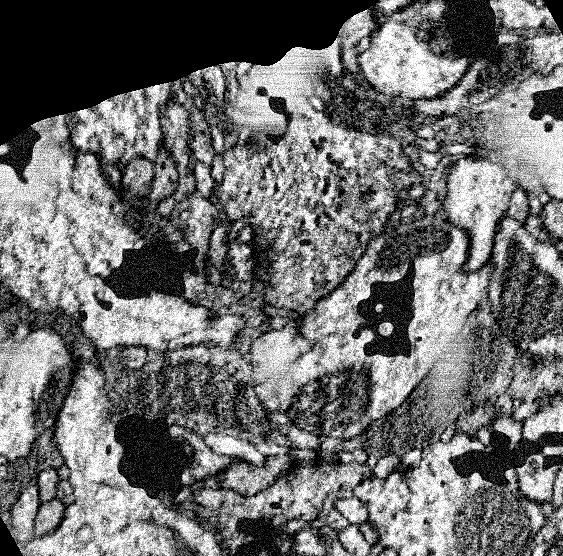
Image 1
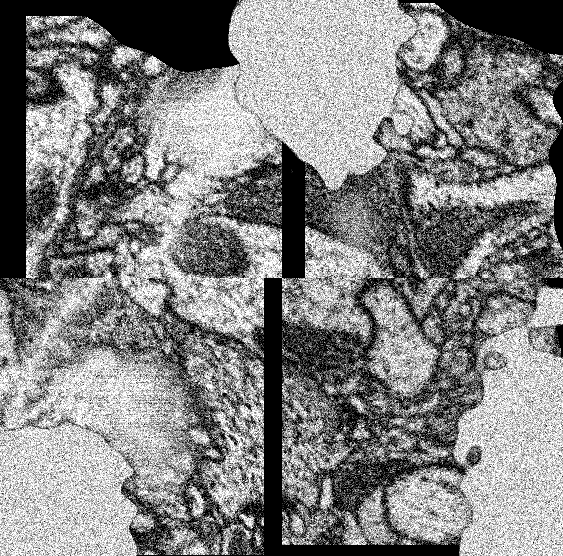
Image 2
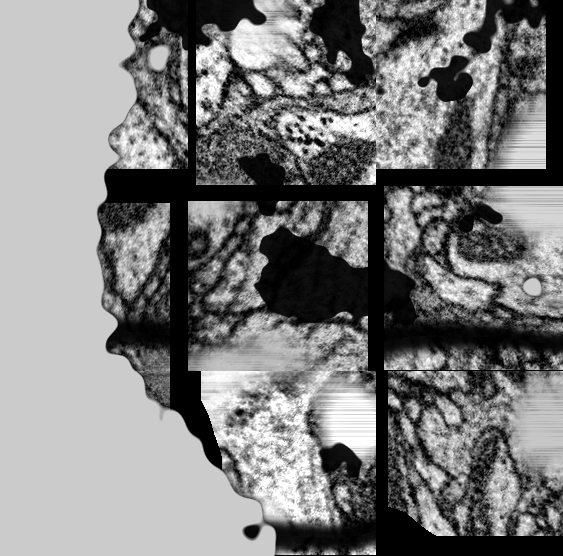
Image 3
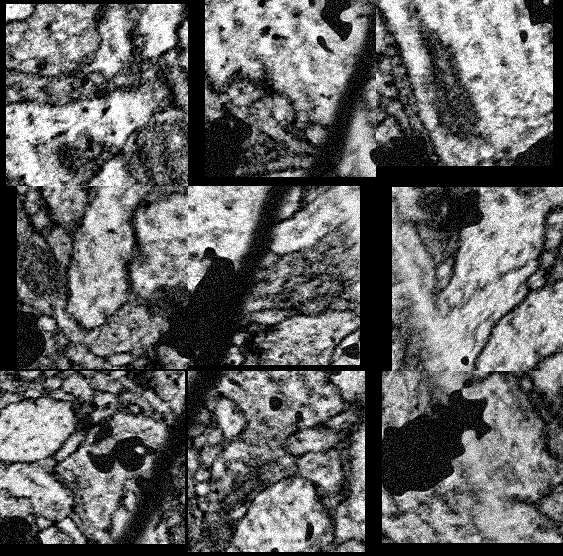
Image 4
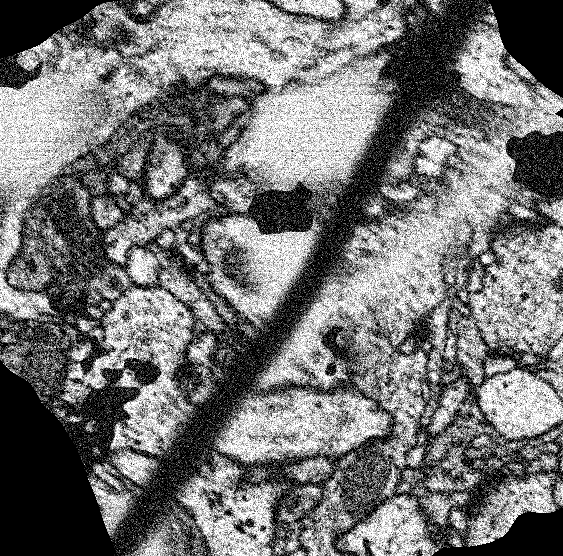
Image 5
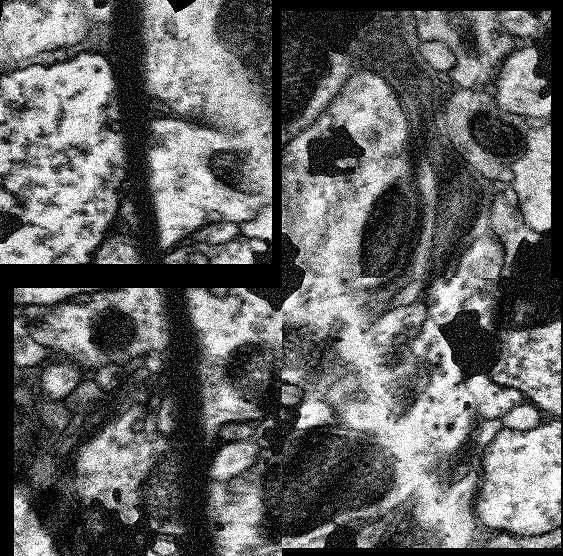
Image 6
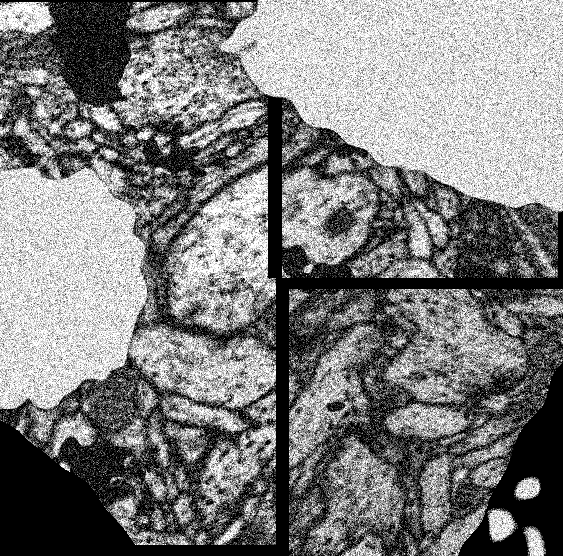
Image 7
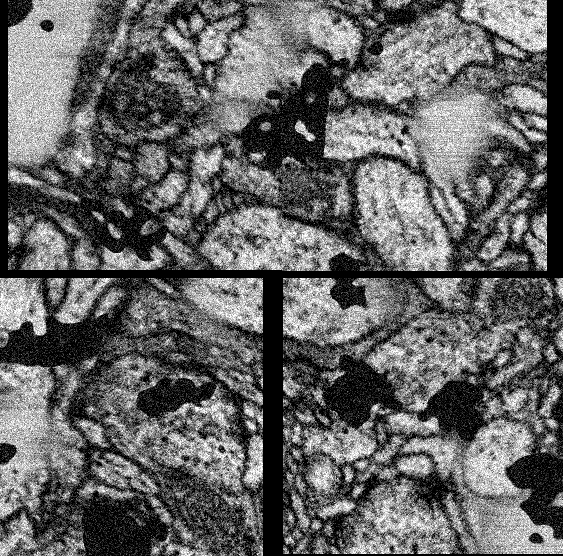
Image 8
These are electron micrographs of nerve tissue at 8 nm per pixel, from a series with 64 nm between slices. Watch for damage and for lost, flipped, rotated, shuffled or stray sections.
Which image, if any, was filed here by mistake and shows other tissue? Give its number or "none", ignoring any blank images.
6

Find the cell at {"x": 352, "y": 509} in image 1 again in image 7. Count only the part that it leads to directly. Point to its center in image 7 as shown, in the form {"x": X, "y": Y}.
{"x": 419, "y": 240}

